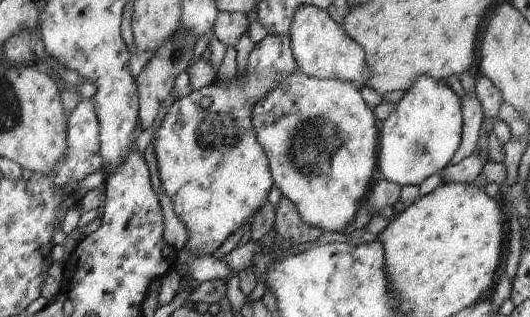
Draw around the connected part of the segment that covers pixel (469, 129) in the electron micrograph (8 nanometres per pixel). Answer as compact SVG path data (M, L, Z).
M476 93L466 94L462 98L462 139L460 147L449 161L449 165L459 164L465 157L470 157L476 152L475 146L477 139L482 132L484 112L482 104Z

